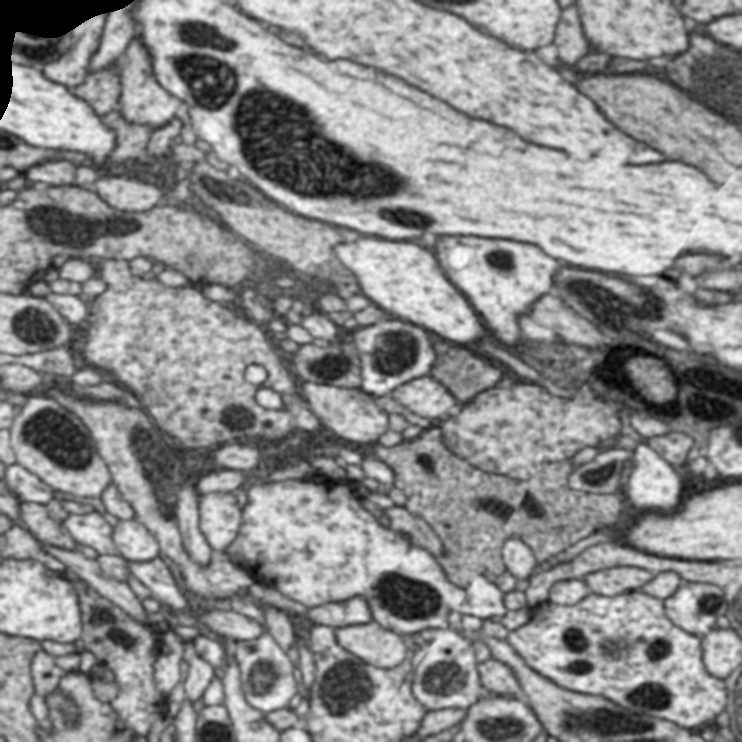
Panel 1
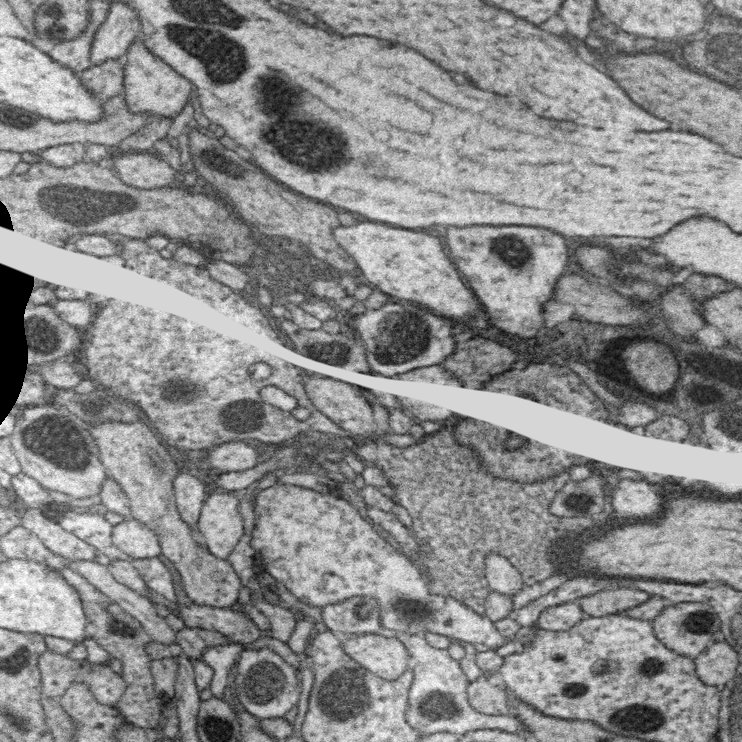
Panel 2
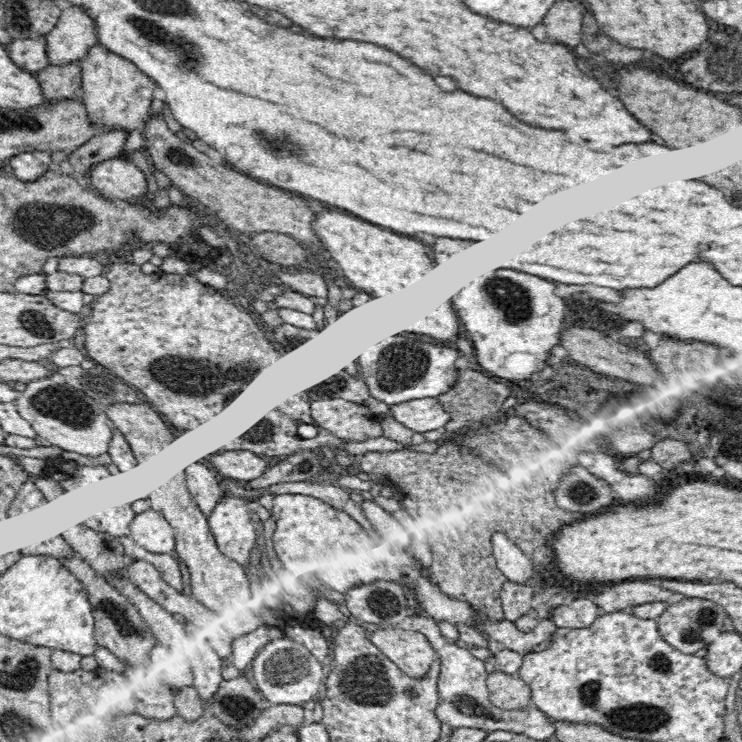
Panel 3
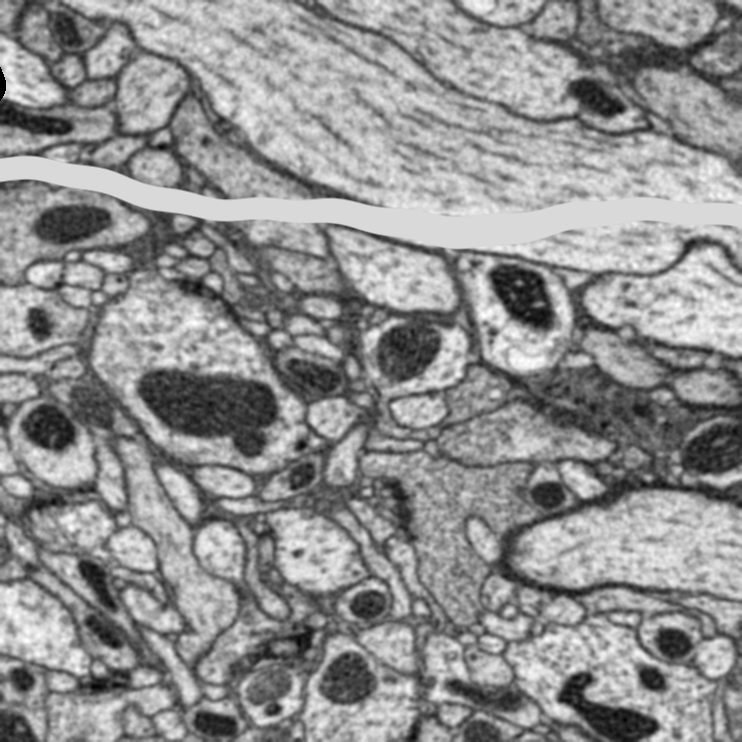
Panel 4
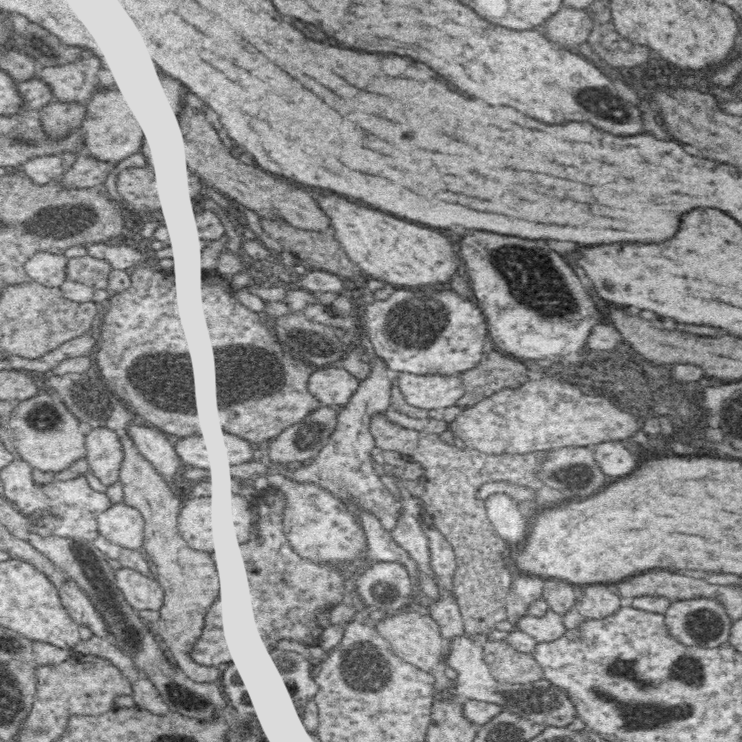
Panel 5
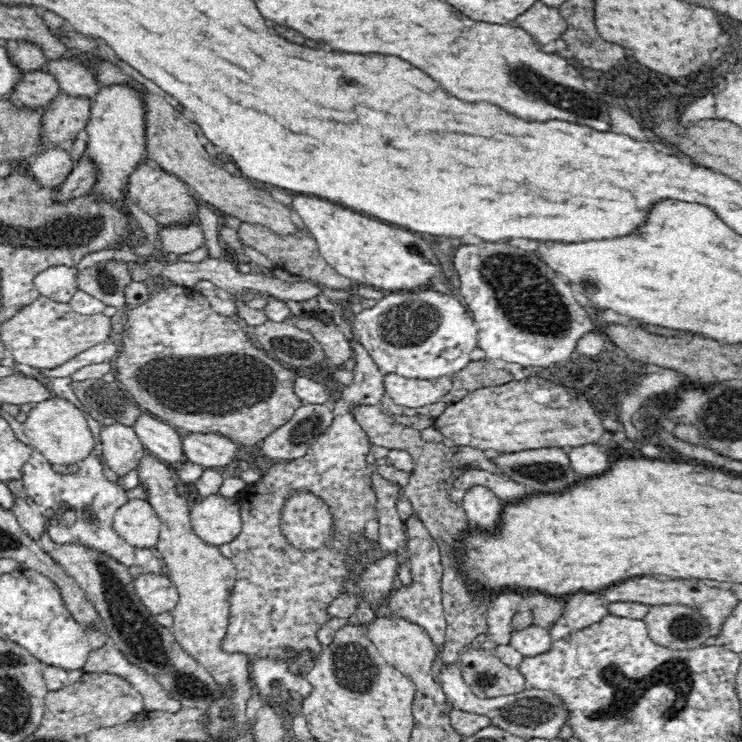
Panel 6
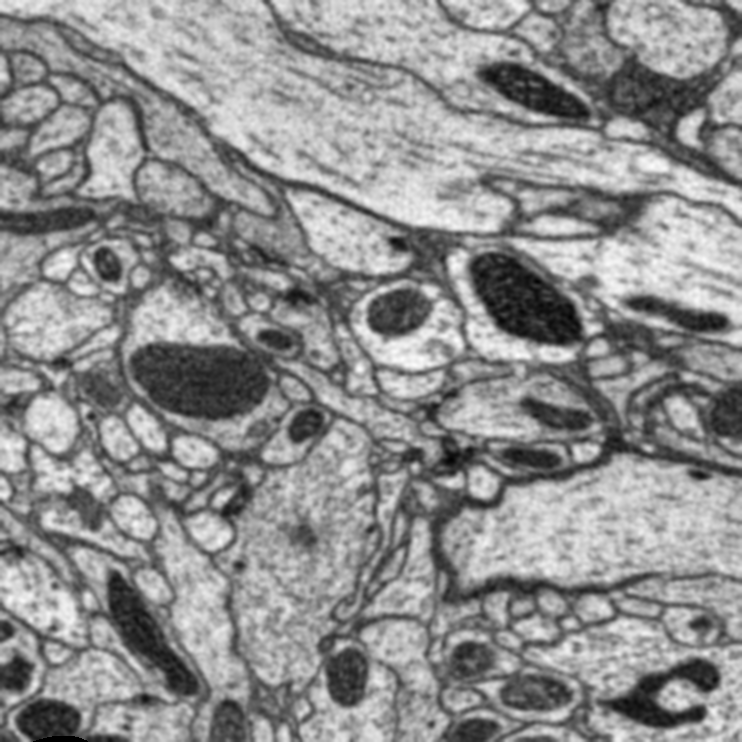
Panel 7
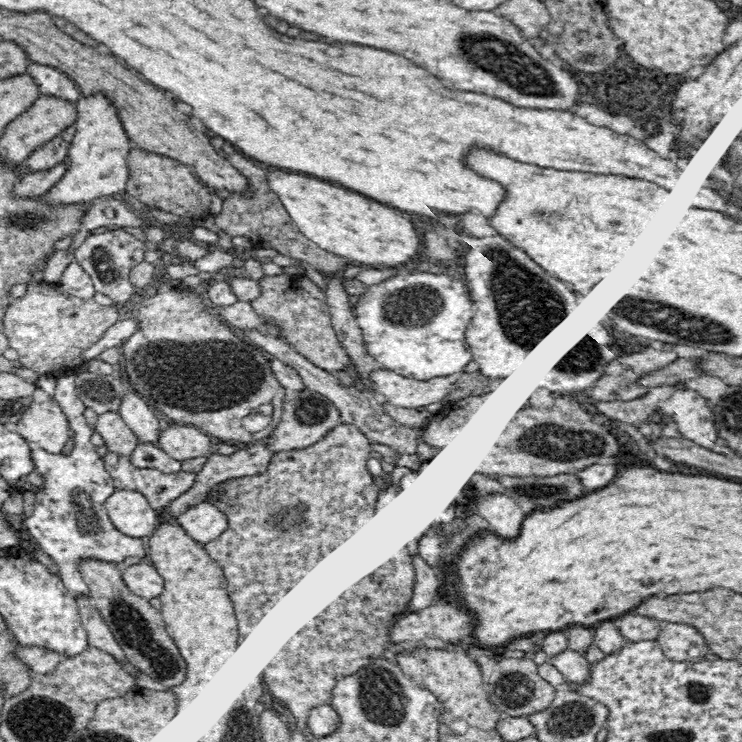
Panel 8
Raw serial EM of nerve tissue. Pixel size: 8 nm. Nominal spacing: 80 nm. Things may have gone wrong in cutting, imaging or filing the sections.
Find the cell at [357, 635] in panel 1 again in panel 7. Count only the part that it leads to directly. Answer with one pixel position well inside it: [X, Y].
[420, 724]

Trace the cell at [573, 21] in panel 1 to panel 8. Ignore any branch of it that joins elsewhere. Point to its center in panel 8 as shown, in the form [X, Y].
[529, 14]

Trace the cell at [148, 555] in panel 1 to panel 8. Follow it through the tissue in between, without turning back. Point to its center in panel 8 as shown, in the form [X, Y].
[129, 511]

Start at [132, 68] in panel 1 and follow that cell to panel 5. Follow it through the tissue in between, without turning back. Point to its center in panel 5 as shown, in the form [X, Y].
[115, 120]

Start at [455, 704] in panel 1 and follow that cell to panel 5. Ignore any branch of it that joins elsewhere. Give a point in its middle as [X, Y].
[542, 702]

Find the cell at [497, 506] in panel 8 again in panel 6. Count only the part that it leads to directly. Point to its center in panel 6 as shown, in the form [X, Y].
[484, 509]

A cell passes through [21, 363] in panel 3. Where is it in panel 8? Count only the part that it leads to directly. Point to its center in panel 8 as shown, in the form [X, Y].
[5, 385]

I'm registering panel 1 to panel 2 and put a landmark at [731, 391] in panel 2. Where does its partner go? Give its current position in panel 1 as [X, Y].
[731, 404]

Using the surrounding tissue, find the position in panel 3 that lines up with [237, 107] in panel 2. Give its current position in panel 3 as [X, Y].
[205, 106]

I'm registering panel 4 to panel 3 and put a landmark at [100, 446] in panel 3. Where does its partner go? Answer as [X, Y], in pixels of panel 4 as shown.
[89, 484]

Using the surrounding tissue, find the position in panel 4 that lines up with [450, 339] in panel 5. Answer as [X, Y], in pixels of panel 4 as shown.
[441, 359]

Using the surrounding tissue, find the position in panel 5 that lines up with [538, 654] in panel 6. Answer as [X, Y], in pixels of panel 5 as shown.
[557, 644]

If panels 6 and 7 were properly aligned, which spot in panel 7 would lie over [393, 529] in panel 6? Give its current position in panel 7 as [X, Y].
[391, 525]

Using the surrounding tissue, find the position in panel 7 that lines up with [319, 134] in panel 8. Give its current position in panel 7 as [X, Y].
[322, 142]

